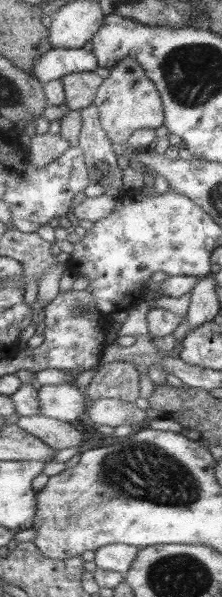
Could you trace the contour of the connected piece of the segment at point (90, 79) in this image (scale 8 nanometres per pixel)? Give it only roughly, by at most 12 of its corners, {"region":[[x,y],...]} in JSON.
{"region":[[94,71],[60,80],[64,104],[80,110],[93,103],[103,79]]}

